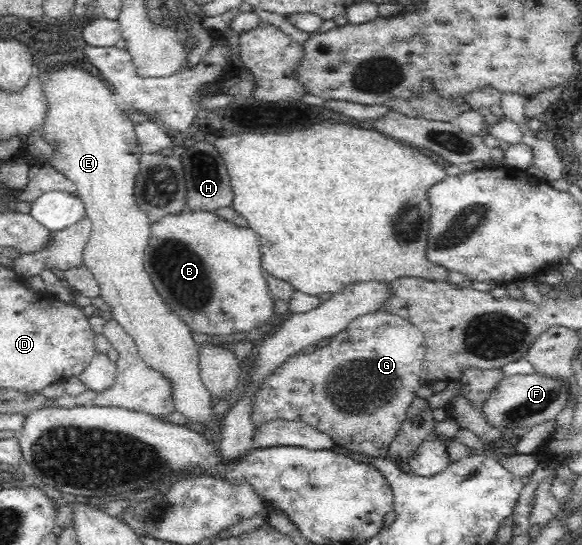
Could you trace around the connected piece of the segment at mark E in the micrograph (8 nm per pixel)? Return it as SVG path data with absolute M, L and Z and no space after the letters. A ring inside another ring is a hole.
M69 66L58 72L51 72L49 83L50 108L43 121L47 134L58 134L66 140L66 147L50 161L50 165L66 175L78 189L80 200L84 203L86 215L92 221L92 230L87 237L81 255L82 265L95 277L99 284L100 297L109 306L112 319L127 331L134 340L136 351L147 367L155 370L167 380L171 394L172 412L181 415L187 423L203 429L209 435L221 433L221 417L215 411L215 397L209 386L201 378L197 363L197 343L187 322L163 300L144 265L144 249L147 247L150 224L147 215L133 198L133 179L139 169L139 155L142 153L133 132L133 122L119 116L119 101L104 82L79 68Z

